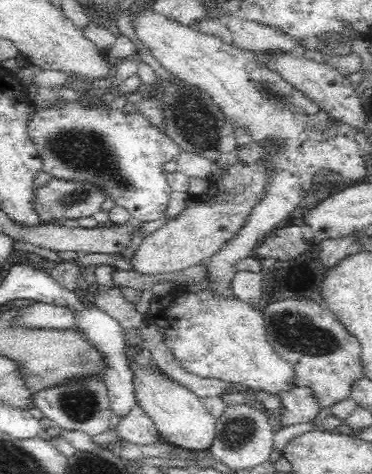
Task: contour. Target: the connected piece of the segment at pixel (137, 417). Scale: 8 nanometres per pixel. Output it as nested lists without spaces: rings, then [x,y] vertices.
[[[137,401],[132,404],[128,412],[124,412],[124,416],[121,416],[118,424],[111,431],[121,440],[134,444],[151,444],[161,440],[153,420]]]

